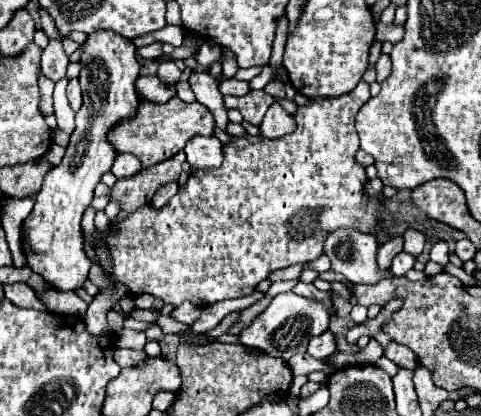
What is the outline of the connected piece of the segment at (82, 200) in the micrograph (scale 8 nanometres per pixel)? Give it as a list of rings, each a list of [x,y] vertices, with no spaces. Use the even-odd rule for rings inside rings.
[[[95,30],[81,44],[81,90],[83,106],[75,116],[75,132],[71,134],[69,148],[59,166],[51,168],[43,180],[39,194],[35,196],[35,208],[23,224],[23,252],[29,268],[55,286],[55,290],[75,290],[87,280],[91,262],[83,252],[81,216],[93,200],[93,190],[101,176],[109,172],[117,152],[107,144],[105,132],[117,124],[117,120],[133,116],[137,112],[135,80],[139,76],[137,46],[111,30]]]

